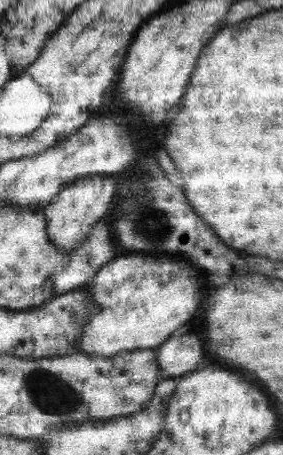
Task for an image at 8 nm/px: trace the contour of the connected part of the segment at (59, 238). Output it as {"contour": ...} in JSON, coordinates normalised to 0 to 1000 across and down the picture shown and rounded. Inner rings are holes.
{"contour":[[[357,382],[304,385],[300,391],[279,391],[223,411],[198,435],[155,457],[166,514],[194,545],[223,554],[276,545],[286,532],[322,516],[329,499],[385,466],[406,420],[406,393]]]}

